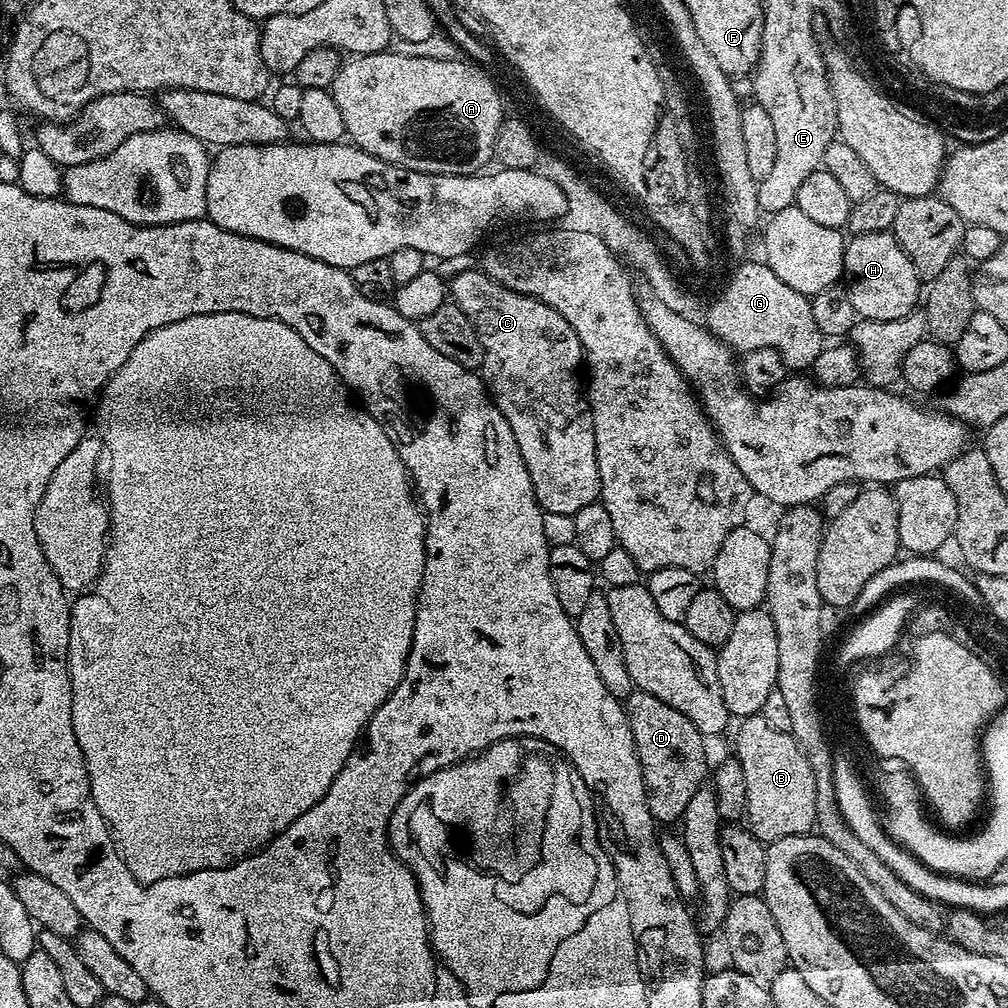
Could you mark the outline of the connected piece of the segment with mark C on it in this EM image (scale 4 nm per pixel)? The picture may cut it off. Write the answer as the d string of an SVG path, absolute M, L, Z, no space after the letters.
M479 267L468 268L450 280L450 300L460 307L466 318L470 318L476 337L484 347L479 375L488 395L492 397L492 403L506 418L514 434L514 442L518 442L522 462L526 462L526 470L541 509L545 513L573 517L578 510L582 510L582 506L597 503L600 499L600 479L592 412L588 409L588 397L581 377L580 380L576 377L576 371L582 368L584 351L570 322L566 322L558 310L546 306L535 296L515 292L491 280Z

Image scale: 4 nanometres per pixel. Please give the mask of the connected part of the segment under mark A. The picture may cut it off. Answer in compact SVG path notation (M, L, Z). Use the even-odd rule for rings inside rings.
M385 50L374 54L366 54L365 56L353 55L351 58L345 59L341 63L330 91L334 102L338 102L338 111L342 113L342 122L346 122L347 139L355 144L357 148L366 150L366 154L374 154L374 158L382 158L388 164L393 164L406 170L414 170L415 172L429 172L439 176L475 176L483 173L491 165L488 163L493 163L496 154L498 130L506 119L506 104L502 99L502 92L500 96L495 82L484 71L485 69L480 64L469 62L464 58L454 60L414 58L413 56L402 54L398 50Z

